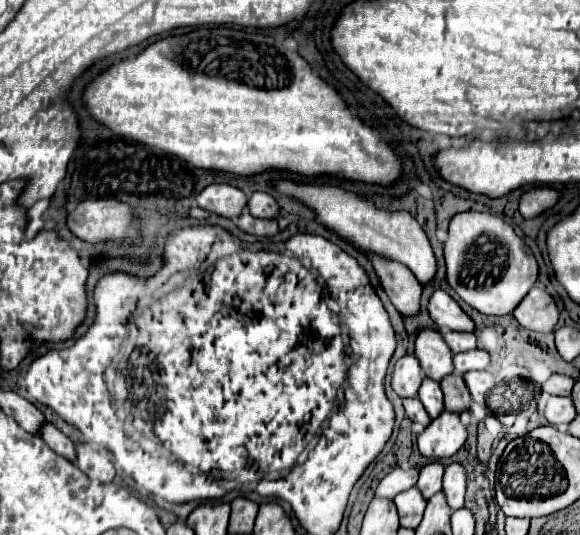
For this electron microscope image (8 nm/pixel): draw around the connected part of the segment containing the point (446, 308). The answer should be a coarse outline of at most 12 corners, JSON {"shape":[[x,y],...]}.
{"shape":[[443,290],[429,300],[441,330],[473,332],[475,322]]}

